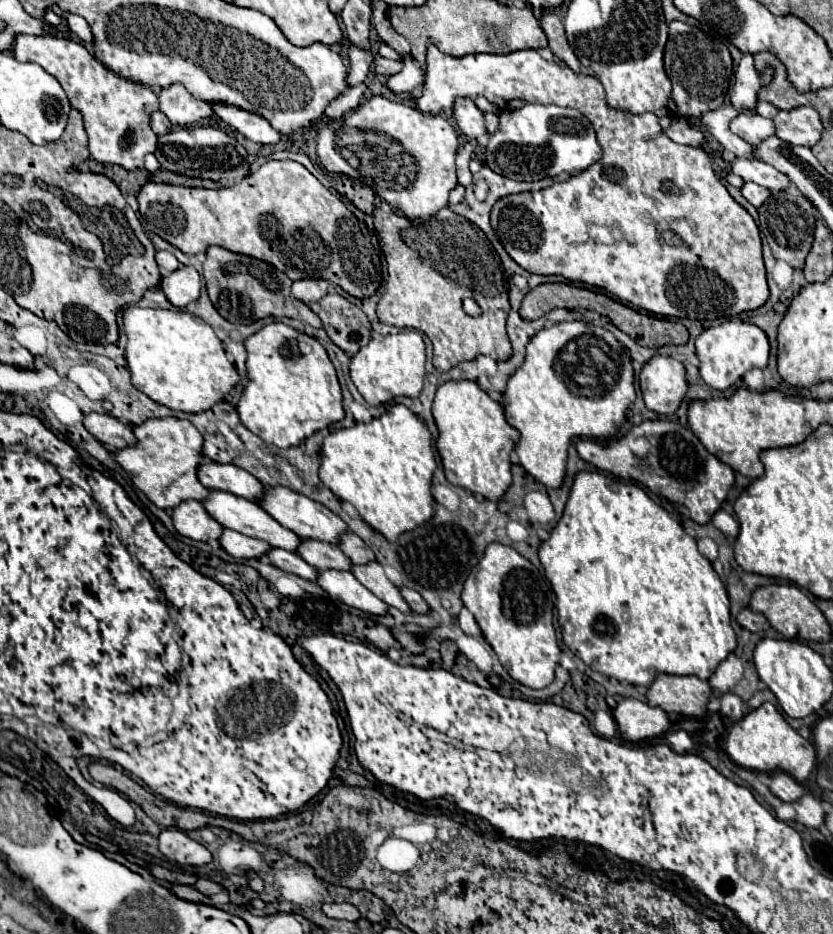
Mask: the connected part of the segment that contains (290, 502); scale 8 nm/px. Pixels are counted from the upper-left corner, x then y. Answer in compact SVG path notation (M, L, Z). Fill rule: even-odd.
M269 487L263 495L263 499L259 501L259 505L275 519L279 521L283 527L291 529L293 533L297 533L299 537L303 539L321 539L323 543L333 543L333 545L339 545L341 537L345 533L349 533L349 527L347 523L337 515L333 513L331 509L327 509L325 505L301 495L301 493L295 493L291 489L285 489L285 487Z

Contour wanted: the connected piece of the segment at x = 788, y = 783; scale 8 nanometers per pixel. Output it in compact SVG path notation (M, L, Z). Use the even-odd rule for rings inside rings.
M773 773L771 775L771 783L769 783L769 789L783 801L787 803L793 803L797 799L801 799L801 795L807 795L809 791L799 785L791 775L787 773Z

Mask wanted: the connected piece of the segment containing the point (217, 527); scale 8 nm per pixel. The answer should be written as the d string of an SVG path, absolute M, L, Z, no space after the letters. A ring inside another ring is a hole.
M183 501L173 509L175 529L195 541L217 541L221 537L221 523L217 523L199 501Z

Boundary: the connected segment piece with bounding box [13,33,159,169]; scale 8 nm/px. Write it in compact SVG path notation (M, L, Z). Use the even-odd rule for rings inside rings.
M17 33L13 55L19 61L39 63L63 85L71 105L83 113L91 159L99 163L115 163L125 169L143 167L143 157L153 153L157 145L157 135L149 127L149 115L159 109L153 89L115 75L81 43L73 43L63 37Z

